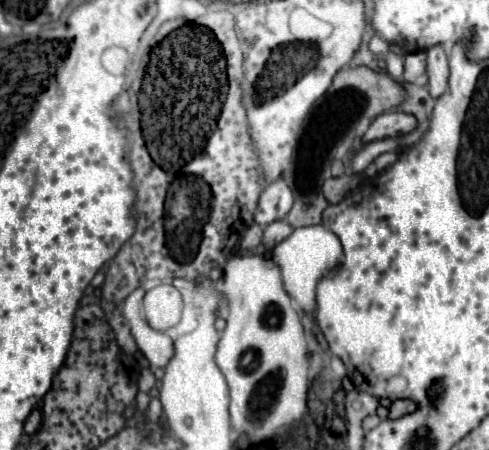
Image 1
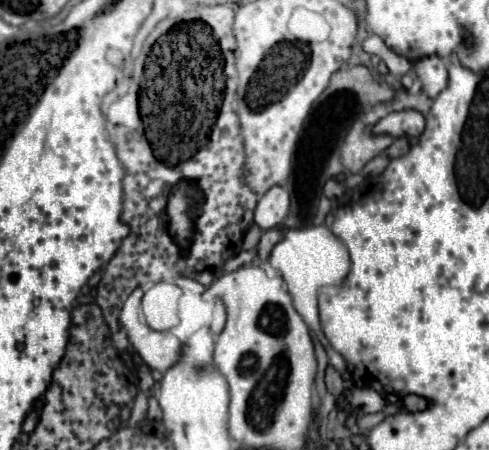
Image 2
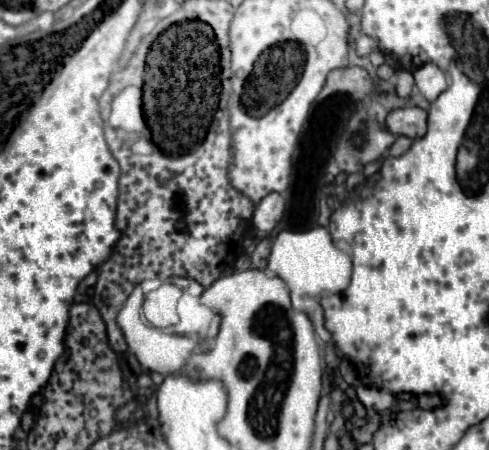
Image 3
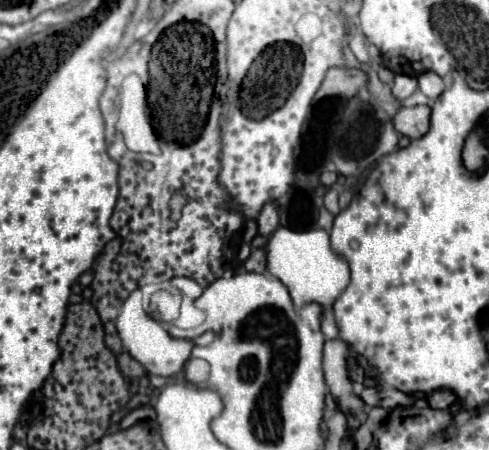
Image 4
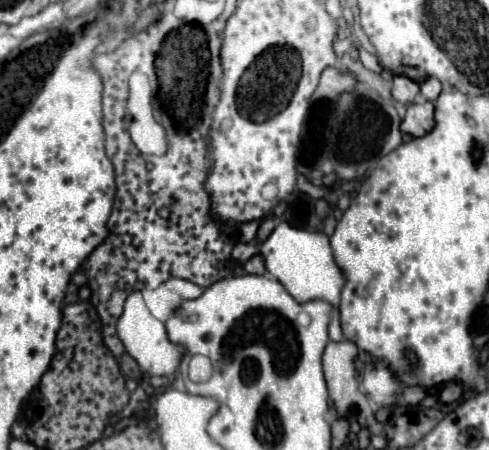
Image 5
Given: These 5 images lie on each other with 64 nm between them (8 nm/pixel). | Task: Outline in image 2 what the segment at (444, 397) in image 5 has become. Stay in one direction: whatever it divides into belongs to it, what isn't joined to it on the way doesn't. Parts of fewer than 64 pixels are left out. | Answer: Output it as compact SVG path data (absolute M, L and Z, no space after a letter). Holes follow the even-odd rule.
M410 394L410 396L404 396L404 406L406 406L406 410L418 412L418 410L426 410L428 408L428 400L424 400L422 396Z

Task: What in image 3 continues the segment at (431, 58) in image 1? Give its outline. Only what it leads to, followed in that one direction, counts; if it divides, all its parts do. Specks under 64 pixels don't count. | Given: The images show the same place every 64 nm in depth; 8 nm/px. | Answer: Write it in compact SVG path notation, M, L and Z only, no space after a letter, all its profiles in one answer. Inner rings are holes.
M424 64L422 68L418 68L414 72L414 78L418 90L428 102L434 102L446 88L446 74L440 72L440 68L436 68L434 64Z

